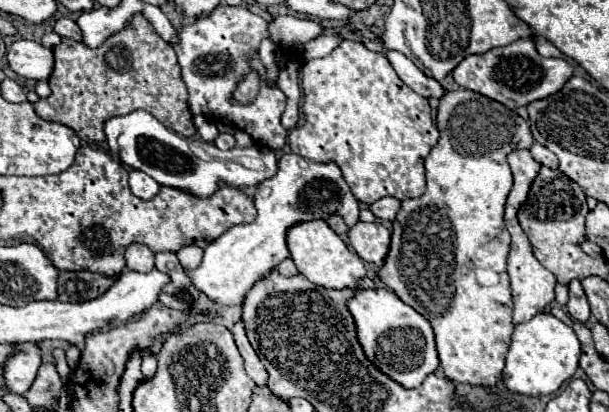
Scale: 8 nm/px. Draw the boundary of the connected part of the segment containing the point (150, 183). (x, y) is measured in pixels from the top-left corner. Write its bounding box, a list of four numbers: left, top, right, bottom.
[129,169,159,199]

